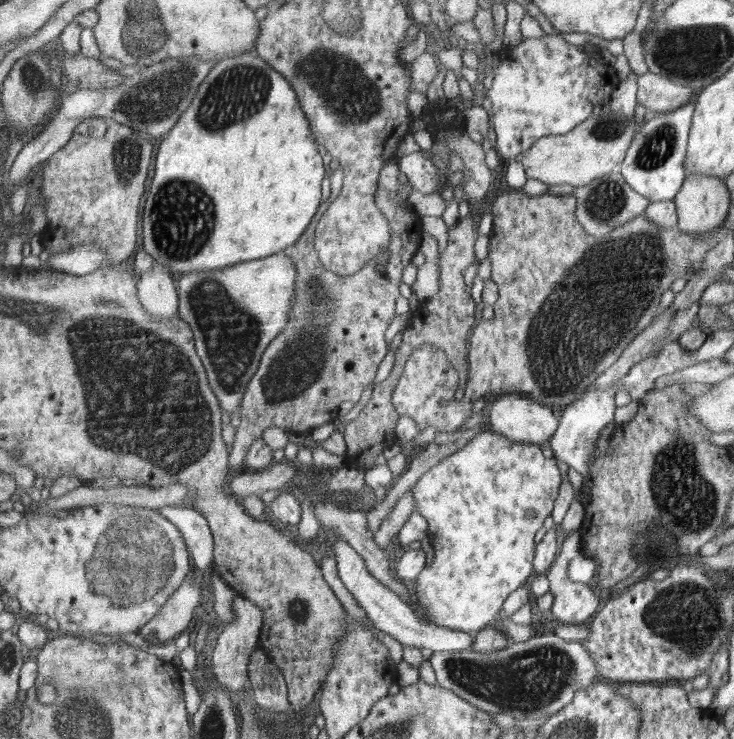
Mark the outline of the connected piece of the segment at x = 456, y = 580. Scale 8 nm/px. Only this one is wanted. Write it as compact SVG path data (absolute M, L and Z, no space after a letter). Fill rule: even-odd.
M491 429L475 436L463 448L445 457L419 479L419 482L412 488L413 496L415 496L415 502L417 502L416 511L421 512L429 520L430 536L427 547L432 547L432 554L428 555L427 566L419 573L419 577L414 582L415 588L413 588L412 602L418 604L417 611L425 622L476 635L477 632L484 630L495 619L503 615L504 604L509 599L509 596L521 589L523 585L528 584L535 574L534 558L538 545L535 544L535 538L537 538L537 532L543 528L547 516L551 516L551 512L553 512L553 506L555 506L555 500L559 496L559 488L561 488L561 482L563 481L561 479L561 470L557 466L557 458L547 458L539 444L512 441L509 437L493 432ZM529 512L535 512L535 517L526 518L525 516Z

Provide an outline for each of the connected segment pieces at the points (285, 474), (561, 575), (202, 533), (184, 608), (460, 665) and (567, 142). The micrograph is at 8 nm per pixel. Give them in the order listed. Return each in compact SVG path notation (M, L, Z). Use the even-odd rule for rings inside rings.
M287 461L274 462L262 470L244 470L234 473L228 482L228 490L244 499L248 495L263 494L269 490L281 490L292 483L295 470Z
M571 530L563 542L561 552L558 554L554 565L547 572L547 576L551 582L551 591L553 592L553 596L555 596L553 608L551 608L550 612L559 624L587 624L598 614L603 606L601 601L602 594L599 590L593 589L593 585L572 582L569 579L569 574L567 574L567 571L569 571L569 562L581 554L584 554L581 530Z
M176 506L167 513L167 518L183 532L194 560L194 566L201 571L214 573L215 538L208 519L197 509Z
M188 577L180 590L157 614L156 619L151 620L141 630L143 638L155 638L163 644L185 632L191 620L196 617L195 608L201 602L201 592L205 592L205 589L197 586L191 577Z
M554 635L533 636L531 640L513 643L509 648L482 654L474 650L438 651L429 661L438 684L456 692L461 698L477 705L485 712L506 714L517 720L553 717L575 699L577 691L585 689L602 677L592 655L584 650L580 642L567 642Z
M611 110L608 114L591 116L568 134L540 139L522 156L521 162L526 169L527 177L548 186L588 186L624 164L627 152L636 140L637 134L642 130L644 123L649 122L650 115L654 114L648 113L644 116L644 121L637 124L635 116L628 121L620 113Z

